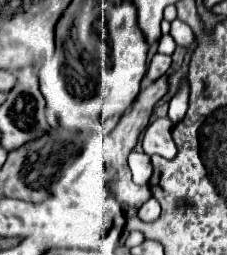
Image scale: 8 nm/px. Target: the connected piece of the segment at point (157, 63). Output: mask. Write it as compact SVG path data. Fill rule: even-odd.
M156 54L156 56L152 58L152 62L150 62L150 66L148 66L148 72L146 72L146 76L148 76L150 80L158 80L160 76L164 76L164 74L168 72L168 68L170 68L170 62L172 62L172 58L170 58L170 56Z

